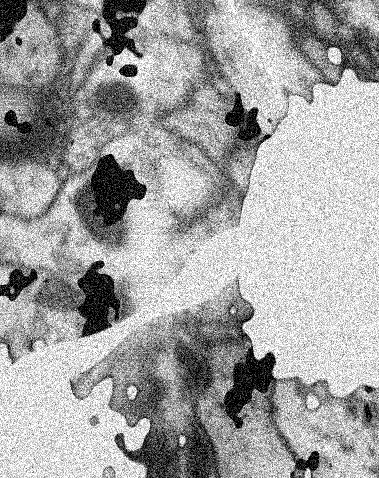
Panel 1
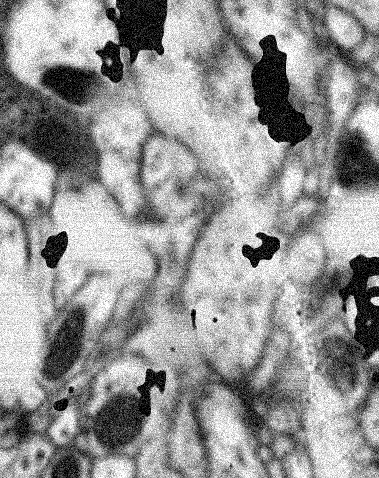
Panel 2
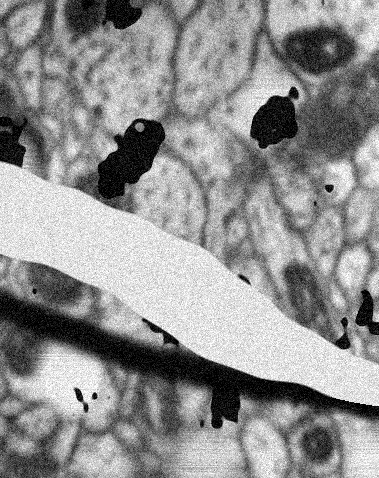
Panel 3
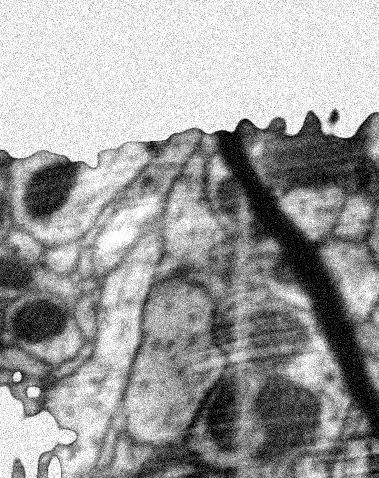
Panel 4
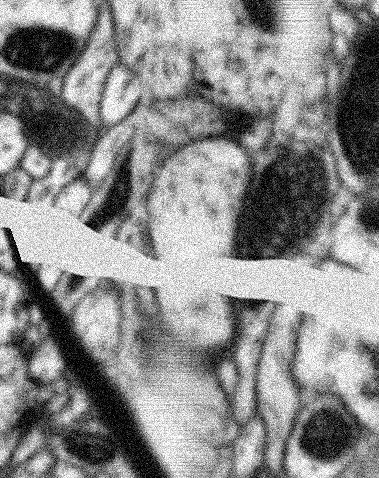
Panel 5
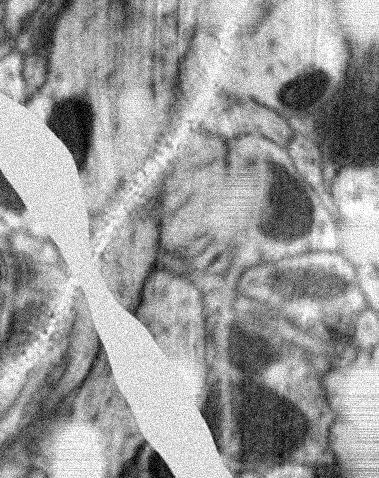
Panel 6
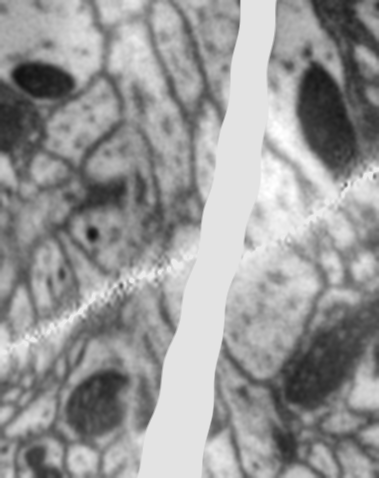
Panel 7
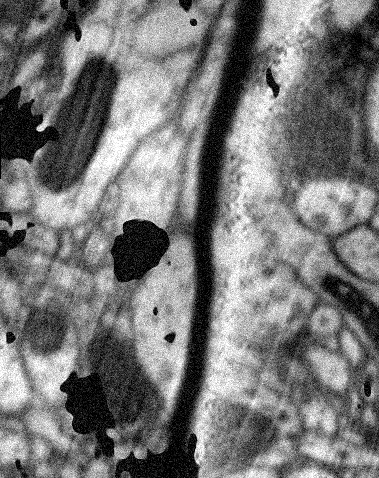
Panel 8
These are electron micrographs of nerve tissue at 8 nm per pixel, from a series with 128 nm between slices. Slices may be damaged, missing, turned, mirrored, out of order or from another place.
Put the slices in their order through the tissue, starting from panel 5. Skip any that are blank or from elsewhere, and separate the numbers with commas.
5, 3, 2, 7, 8, 6, 4, 1

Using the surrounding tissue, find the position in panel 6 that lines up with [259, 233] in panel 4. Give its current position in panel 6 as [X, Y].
[263, 232]

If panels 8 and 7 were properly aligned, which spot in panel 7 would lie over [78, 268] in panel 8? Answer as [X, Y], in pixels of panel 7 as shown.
[372, 277]

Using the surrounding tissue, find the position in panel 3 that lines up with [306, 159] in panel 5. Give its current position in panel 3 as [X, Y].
[76, 164]

